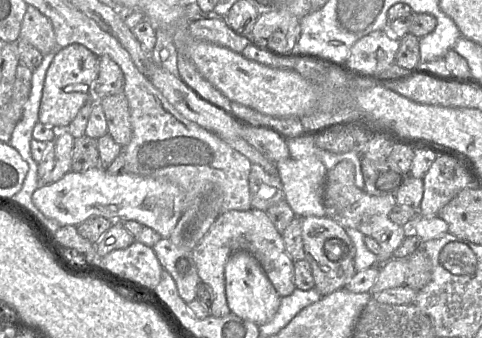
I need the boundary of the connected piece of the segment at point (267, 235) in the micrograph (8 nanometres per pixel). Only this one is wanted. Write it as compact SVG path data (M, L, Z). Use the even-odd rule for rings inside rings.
M257 209L230 210L217 217L202 240L192 250L201 281L212 289L212 303L209 307L211 316L223 317L230 314L225 293L224 267L228 257L240 250L249 252L257 259L281 298L289 296L296 288L294 261L286 252L282 236L267 213Z

